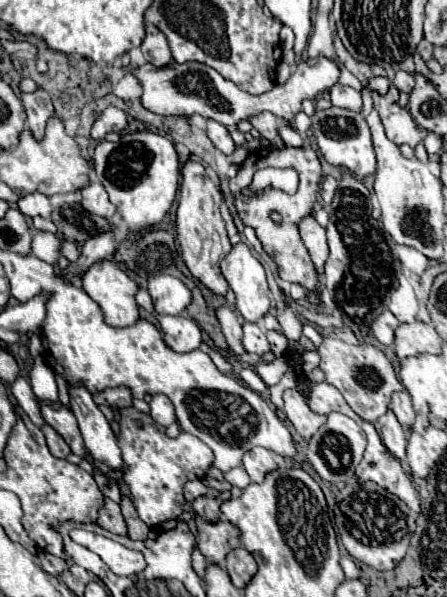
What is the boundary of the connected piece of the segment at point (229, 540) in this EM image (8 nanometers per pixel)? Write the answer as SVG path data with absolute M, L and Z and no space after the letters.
M196 515L196 527L198 527L196 543L208 563L224 565L226 555L232 549L242 547L240 531L236 529L236 525L232 525L226 519L218 519L216 523L210 523L210 521L202 521L202 517Z

